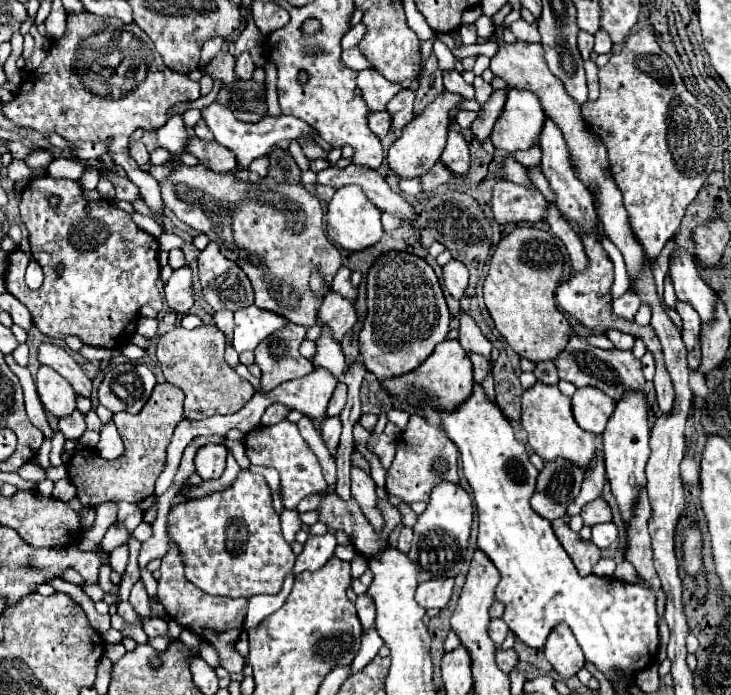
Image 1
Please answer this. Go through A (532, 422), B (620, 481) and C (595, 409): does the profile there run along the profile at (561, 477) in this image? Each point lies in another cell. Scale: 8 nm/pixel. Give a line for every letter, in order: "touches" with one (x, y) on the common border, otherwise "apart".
A: touches (568, 461)
B: apart
C: apart

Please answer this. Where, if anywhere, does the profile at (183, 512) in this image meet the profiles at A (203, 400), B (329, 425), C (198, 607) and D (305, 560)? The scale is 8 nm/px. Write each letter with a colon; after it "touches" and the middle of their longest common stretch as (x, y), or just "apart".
A: apart
B: apart
C: touches (192, 582)
D: touches (294, 562)

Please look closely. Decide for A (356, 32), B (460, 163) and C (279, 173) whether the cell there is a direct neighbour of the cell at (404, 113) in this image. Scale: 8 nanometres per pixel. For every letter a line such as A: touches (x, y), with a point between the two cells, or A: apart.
A: apart
B: apart
C: apart

